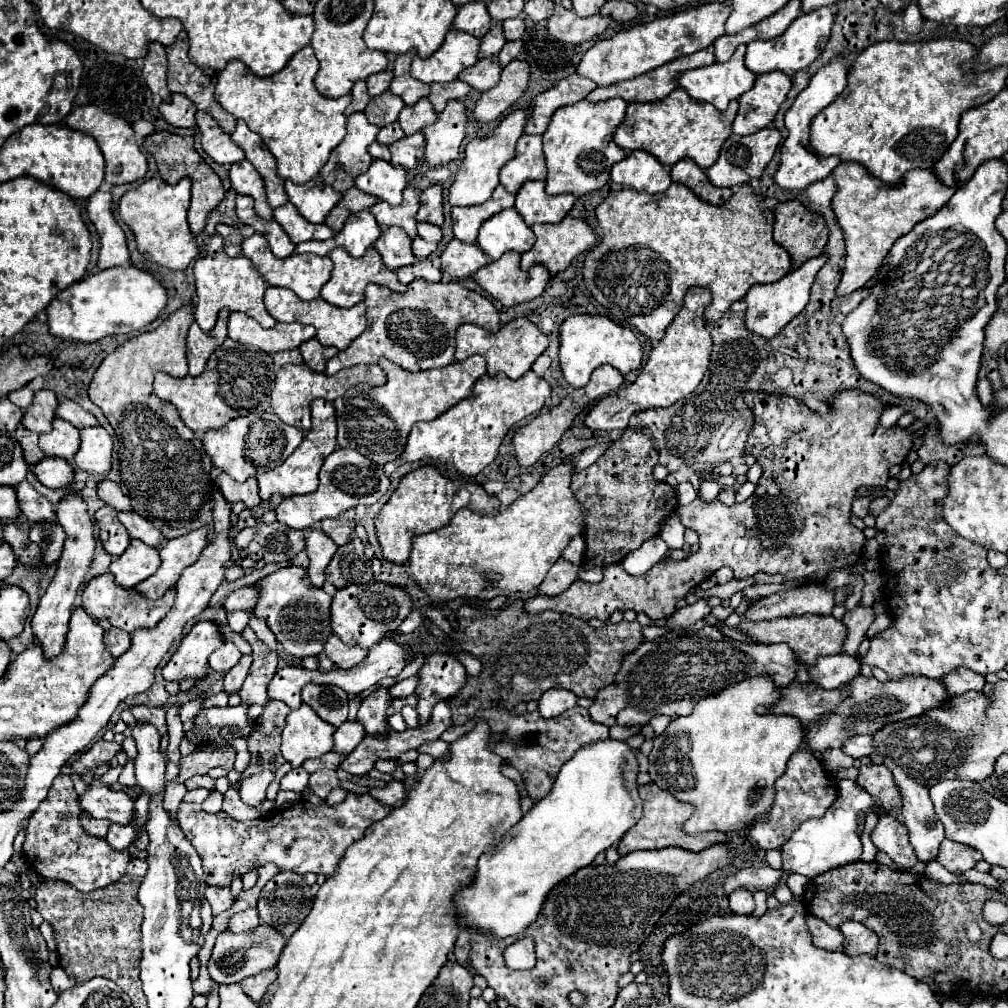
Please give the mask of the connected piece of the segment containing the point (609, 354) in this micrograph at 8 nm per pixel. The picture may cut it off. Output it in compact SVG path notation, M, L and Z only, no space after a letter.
M575 314L575 316L567 318L561 324L561 352L559 352L559 360L561 360L561 368L563 368L565 380L573 388L583 388L589 382L593 370L603 366L603 364L611 364L621 374L637 370L641 366L641 360L643 360L643 346L641 346L639 338L635 336L633 330L615 324L607 316Z

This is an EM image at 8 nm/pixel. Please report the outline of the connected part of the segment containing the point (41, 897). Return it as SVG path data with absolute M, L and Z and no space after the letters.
M137 858L127 864L123 878L91 894L81 894L79 890L71 888L71 884L63 884L63 880L43 880L35 890L37 910L43 920L53 926L61 968L69 976L75 976L77 984L83 984L93 976L115 980L115 984L121 986L135 1004L143 1000L139 982L139 960L143 950L143 908L137 902L137 890L143 882L145 872L147 862Z

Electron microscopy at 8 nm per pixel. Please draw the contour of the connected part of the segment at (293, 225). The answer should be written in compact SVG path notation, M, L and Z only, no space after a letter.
M291 202L275 208L273 214L275 214L275 220L289 234L293 244L299 244L305 240L327 240L327 238L335 236L335 232L331 228L327 228L325 224L311 224L309 220L305 220Z

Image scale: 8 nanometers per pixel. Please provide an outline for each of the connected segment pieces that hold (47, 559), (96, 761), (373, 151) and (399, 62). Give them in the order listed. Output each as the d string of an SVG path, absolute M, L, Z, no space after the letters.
M47 520L47 524L35 522L31 526L29 538L37 540L37 544L41 546L43 562L47 566L51 566L51 564L55 564L59 560L61 550L63 550L63 542L65 542L65 532L63 532L63 528L55 520L53 522Z
M101 738L101 740L97 740L97 742L93 744L91 750L87 750L87 752L81 754L81 758L73 764L73 770L75 770L77 774L83 774L83 772L87 772L89 768L97 768L97 766L113 760L117 752L121 752L121 744L117 744L117 742L107 742L107 740Z
M373 142L373 144L369 146L369 154L371 154L373 158L381 158L381 160L385 160L385 162L391 160L389 148L387 148L385 144L379 144L379 142Z
M409 50L407 54L399 54L395 58L395 68L393 68L395 78L393 78L391 88L389 88L393 94L397 94L409 106L415 104L419 98L423 98L423 96L429 94L429 86L423 84L423 82L419 82L419 80L415 80L409 74L409 68L411 68L411 62L413 62L415 56L417 56L417 52Z

